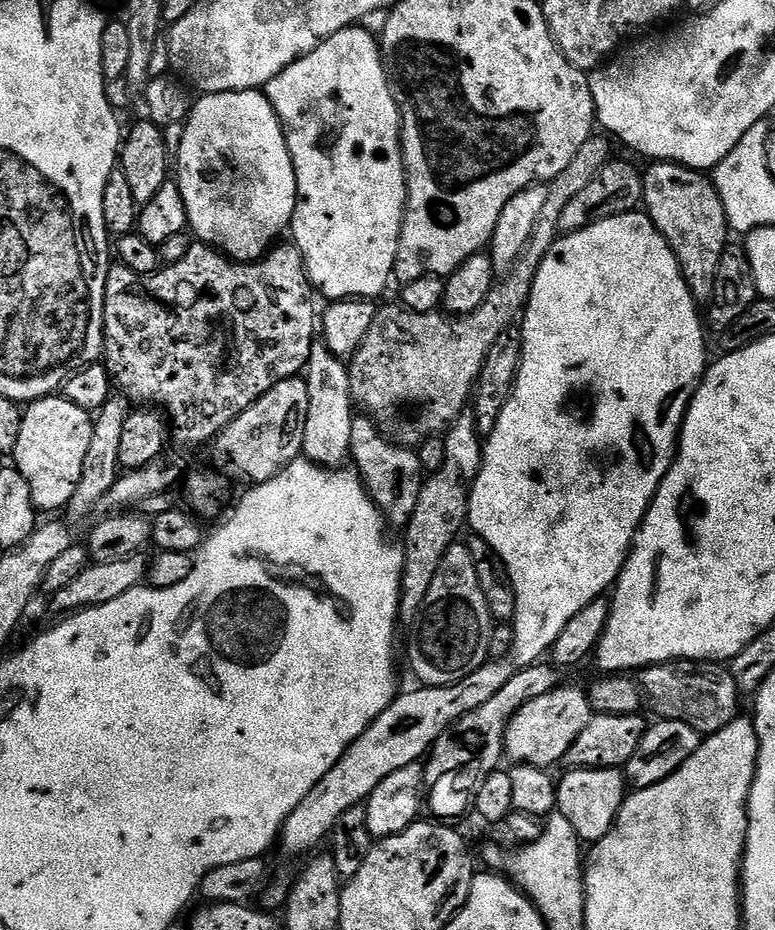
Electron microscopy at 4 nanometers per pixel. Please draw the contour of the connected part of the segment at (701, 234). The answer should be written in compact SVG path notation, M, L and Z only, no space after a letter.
M652 162L647 165L644 177L643 211L666 238L670 250L678 258L690 294L698 302L711 301L714 278L718 278L718 262L729 247L730 229L726 210L716 193L713 181L703 171L686 168L671 162Z

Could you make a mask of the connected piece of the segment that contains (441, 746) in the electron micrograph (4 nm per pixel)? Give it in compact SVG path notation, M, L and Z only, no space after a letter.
M541 662L519 672L508 679L506 686L488 699L478 710L470 710L452 727L448 728L432 745L432 751L424 764L424 787L426 789L426 808L432 811L431 819L436 822L456 822L473 815L478 790L482 790L486 778L501 767L500 759L506 756L504 735L508 724L534 698L542 698L542 694L550 694L561 687L561 673L551 663Z

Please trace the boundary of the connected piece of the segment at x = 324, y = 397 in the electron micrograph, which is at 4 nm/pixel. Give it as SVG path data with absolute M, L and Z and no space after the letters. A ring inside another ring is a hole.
M323 339L312 341L306 369L310 410L306 410L306 434L303 455L314 464L339 469L343 460L349 459L350 426L354 419L354 401L350 390L348 364L324 345ZM353 408L353 412L352 412Z

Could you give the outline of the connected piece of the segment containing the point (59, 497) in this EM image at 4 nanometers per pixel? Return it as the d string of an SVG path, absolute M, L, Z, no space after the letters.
M63 394L43 396L23 409L22 430L14 453L14 467L26 478L34 506L41 513L67 509L71 496L82 478L89 451L93 413L74 406Z

